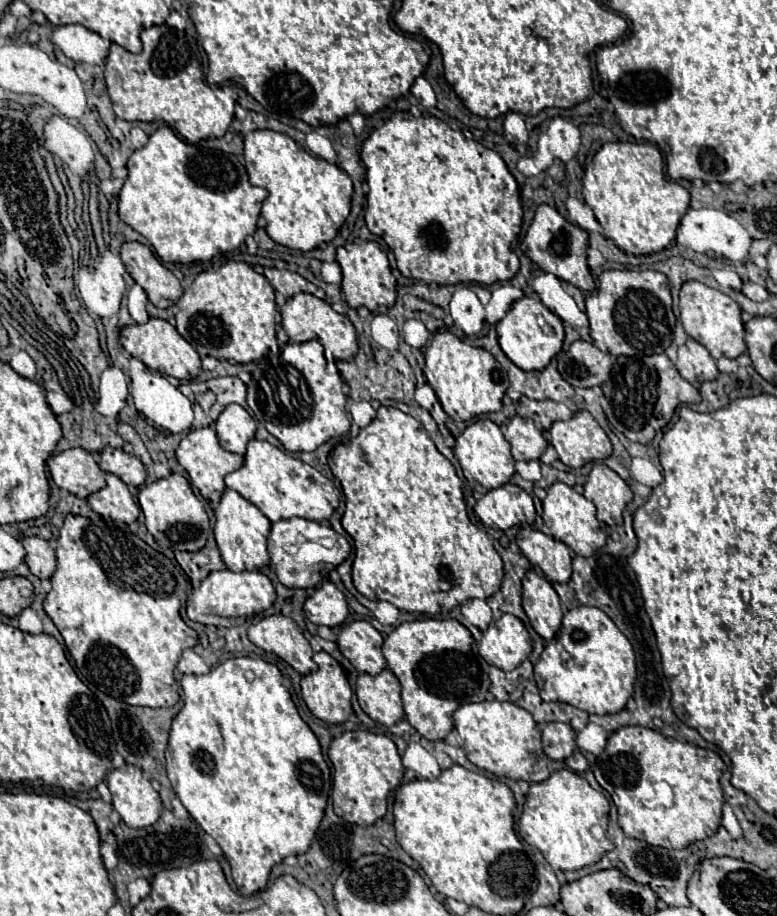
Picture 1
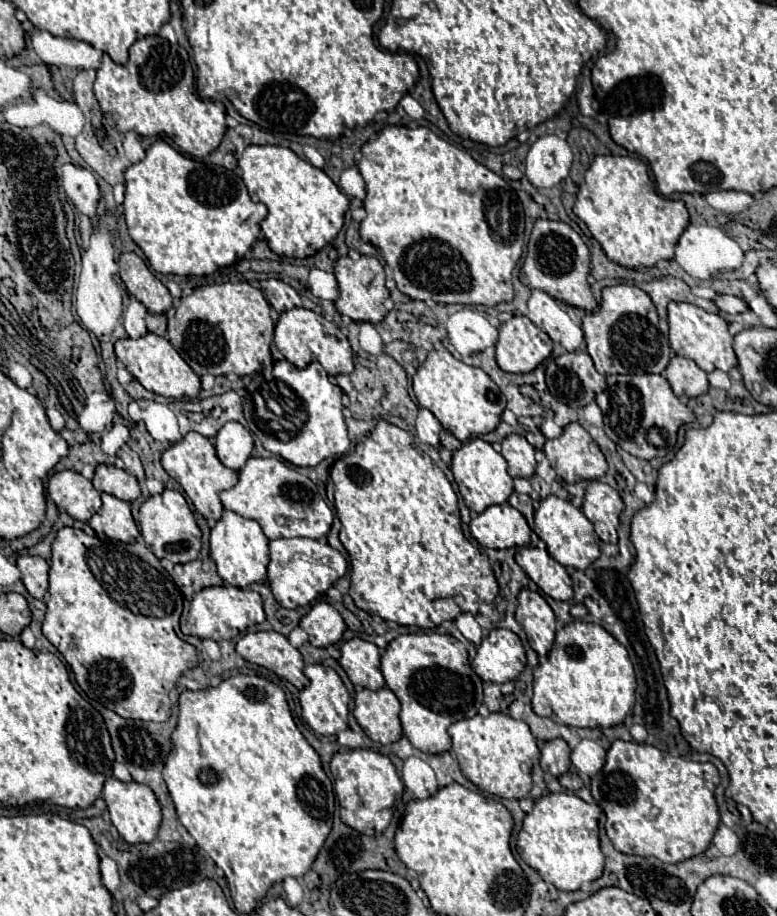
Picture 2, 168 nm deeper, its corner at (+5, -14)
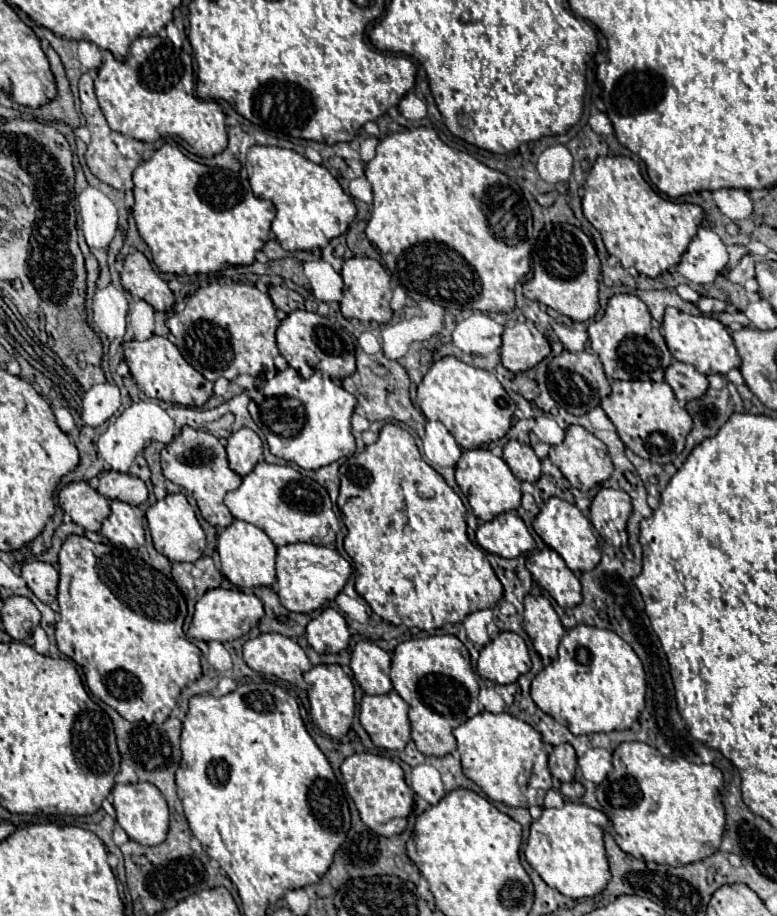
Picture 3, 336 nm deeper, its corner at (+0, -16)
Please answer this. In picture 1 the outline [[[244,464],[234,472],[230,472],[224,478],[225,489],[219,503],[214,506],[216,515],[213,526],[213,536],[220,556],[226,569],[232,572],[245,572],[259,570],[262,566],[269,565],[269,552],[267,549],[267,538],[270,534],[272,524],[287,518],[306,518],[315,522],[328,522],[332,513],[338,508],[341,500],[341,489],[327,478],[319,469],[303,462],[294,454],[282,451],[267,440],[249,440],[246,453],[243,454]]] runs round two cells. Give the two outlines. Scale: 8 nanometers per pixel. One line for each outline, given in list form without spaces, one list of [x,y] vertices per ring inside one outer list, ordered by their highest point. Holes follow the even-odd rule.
[[[249,440],[243,458],[241,468],[225,476],[225,487],[236,490],[248,502],[252,502],[270,522],[294,517],[328,522],[342,500],[341,489],[319,469],[294,454],[283,452],[267,440]]]
[[[225,487],[223,496],[214,506],[214,510],[216,524],[212,532],[226,569],[237,573],[259,570],[262,566],[270,564],[267,538],[273,522],[270,522],[259,508],[248,502],[236,490]]]

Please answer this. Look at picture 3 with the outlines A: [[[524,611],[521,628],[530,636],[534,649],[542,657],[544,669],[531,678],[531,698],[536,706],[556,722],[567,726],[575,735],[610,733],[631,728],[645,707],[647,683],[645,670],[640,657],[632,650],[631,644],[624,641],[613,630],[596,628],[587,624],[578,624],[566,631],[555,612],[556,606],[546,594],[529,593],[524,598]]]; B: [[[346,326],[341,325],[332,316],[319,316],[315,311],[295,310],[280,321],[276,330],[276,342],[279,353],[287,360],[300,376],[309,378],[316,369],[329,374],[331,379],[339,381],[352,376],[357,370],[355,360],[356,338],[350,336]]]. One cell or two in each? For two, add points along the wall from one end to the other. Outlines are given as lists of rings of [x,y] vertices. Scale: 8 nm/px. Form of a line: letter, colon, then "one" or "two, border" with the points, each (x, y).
A: two, border (566, 631), (558, 642), (555, 657), (544, 667)
B: one

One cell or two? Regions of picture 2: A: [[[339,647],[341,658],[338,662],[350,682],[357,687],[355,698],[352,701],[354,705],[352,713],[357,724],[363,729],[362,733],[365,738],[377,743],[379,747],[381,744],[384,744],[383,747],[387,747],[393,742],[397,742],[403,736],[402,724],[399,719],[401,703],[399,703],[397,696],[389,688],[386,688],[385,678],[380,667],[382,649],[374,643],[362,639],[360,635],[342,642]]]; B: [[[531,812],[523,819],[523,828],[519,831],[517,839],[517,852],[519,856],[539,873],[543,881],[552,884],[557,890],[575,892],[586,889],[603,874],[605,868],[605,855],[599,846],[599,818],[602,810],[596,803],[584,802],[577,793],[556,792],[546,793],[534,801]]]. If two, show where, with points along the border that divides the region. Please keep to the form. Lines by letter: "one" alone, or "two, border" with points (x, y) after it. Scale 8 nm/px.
A: two, border (385, 687), (376, 690), (367, 689), (362, 686), (357, 688)
B: one

